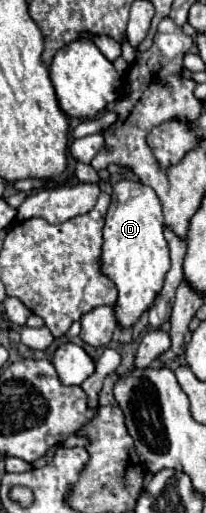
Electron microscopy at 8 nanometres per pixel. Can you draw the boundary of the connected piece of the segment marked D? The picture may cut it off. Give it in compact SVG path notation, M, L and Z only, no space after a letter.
M127 178L119 180L113 186L103 228L103 274L109 276L119 290L119 298L115 302L119 324L135 324L139 316L151 308L155 296L163 288L167 270L169 246L163 238L163 214L157 194L153 194L153 188L143 182Z

